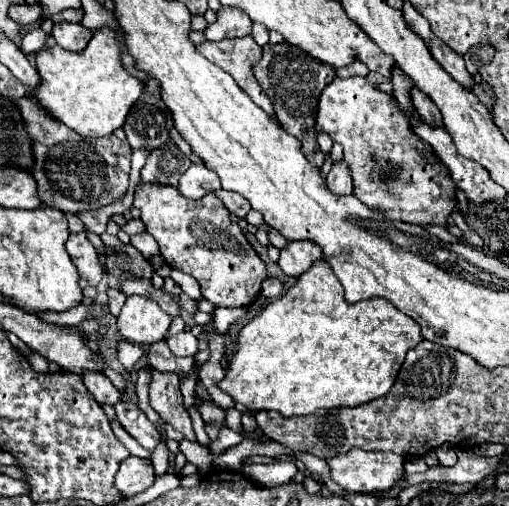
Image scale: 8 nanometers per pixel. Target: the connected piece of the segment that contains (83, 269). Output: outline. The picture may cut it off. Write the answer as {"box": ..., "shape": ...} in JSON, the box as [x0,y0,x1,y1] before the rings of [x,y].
{"box":[67,231,105,287],"shape":[[[85,231],[81,233],[75,233],[69,237],[67,241],[67,251],[71,255],[71,261],[73,265],[77,267],[79,275],[83,279],[87,279],[89,285],[97,287],[101,283],[101,277],[105,273],[101,261],[99,261],[99,253],[97,249],[89,243],[89,239],[85,237]]]}

